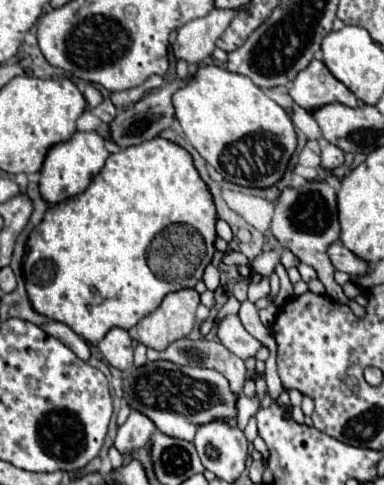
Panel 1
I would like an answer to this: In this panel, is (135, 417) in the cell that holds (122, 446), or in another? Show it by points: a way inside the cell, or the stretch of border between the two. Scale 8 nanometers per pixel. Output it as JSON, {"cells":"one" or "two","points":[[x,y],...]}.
{"cells":"one","points":[[123,441]]}

